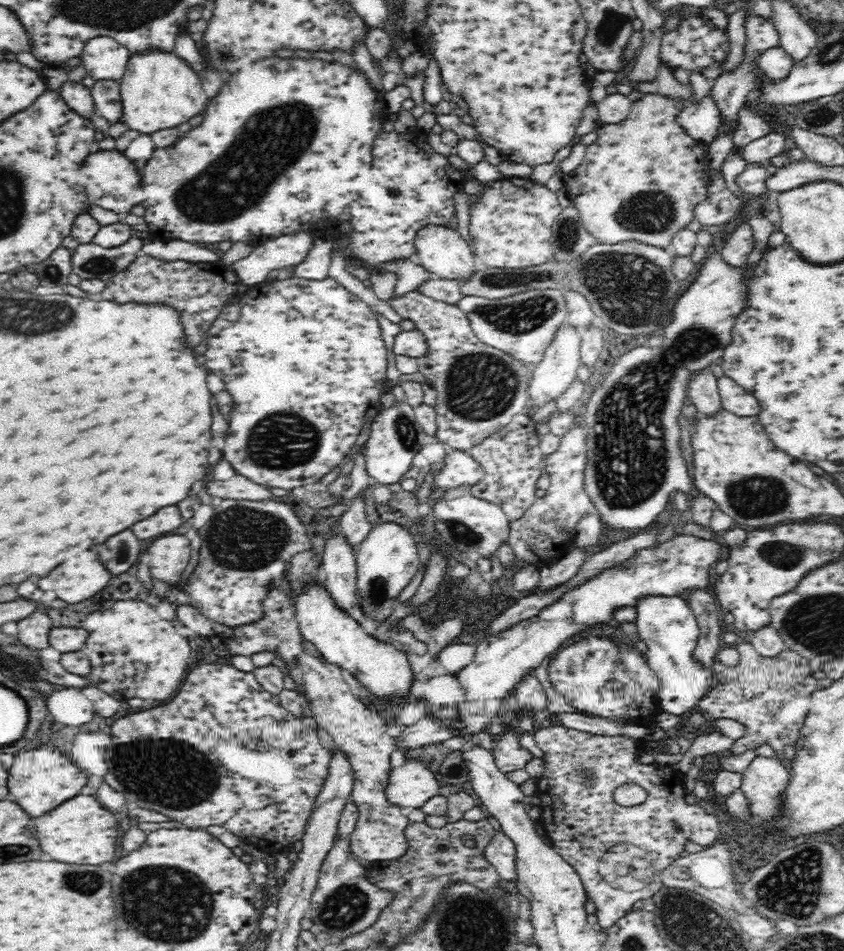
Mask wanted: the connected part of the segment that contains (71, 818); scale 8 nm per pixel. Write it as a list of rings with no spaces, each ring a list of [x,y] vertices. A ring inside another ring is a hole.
[[[76,796],[48,814],[34,820],[36,836],[46,854],[60,862],[76,862],[76,864],[102,864],[112,862],[116,858],[116,842],[118,842],[118,822],[112,812],[104,810],[94,796]]]

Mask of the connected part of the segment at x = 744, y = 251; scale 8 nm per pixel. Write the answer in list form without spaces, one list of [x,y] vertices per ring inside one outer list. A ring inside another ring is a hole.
[[[748,221],[740,223],[732,236],[720,248],[719,255],[723,261],[734,269],[743,267],[753,243],[752,225]]]

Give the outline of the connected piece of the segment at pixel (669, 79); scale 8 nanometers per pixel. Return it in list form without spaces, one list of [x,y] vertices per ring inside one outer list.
[[[662,63],[656,70],[656,76],[653,79],[643,81],[628,82],[631,84],[633,90],[638,92],[648,93],[660,93],[664,95],[672,95],[674,97],[680,97],[682,100],[686,100],[690,96],[691,89],[686,85],[682,85],[666,64]]]

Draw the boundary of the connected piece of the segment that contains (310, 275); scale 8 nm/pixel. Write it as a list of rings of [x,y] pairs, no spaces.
[[[314,238],[314,248],[300,264],[294,268],[292,277],[322,281],[329,278],[330,249],[334,242],[328,238]]]

